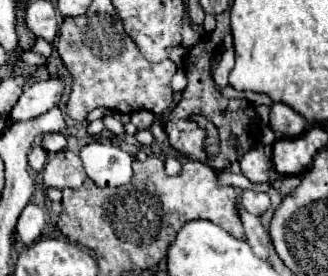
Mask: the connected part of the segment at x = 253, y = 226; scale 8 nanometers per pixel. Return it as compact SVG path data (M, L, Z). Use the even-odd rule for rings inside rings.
M240 202L236 206L236 212L242 220L242 226L244 226L244 234L246 234L246 242L250 244L250 248L254 250L256 256L260 258L268 258L268 232L264 230L264 226L260 224L260 218L258 216L252 216L250 212L246 212Z

